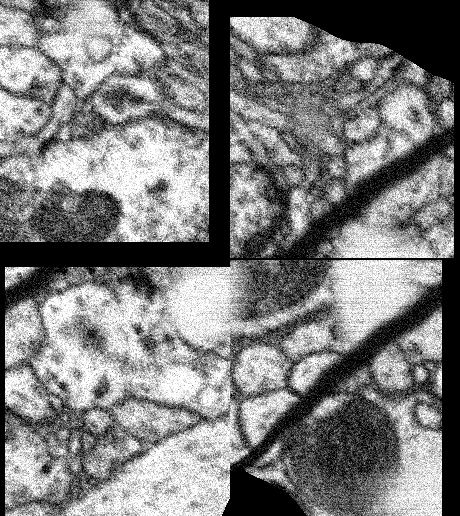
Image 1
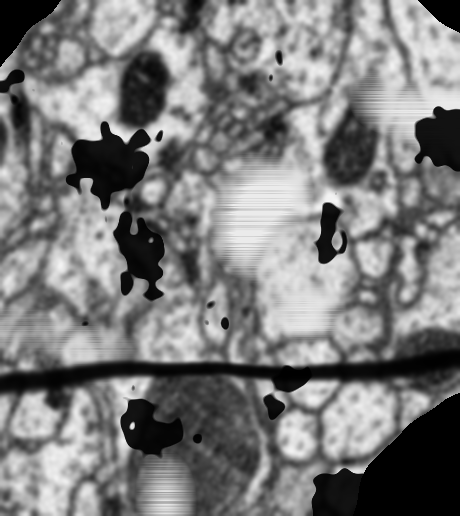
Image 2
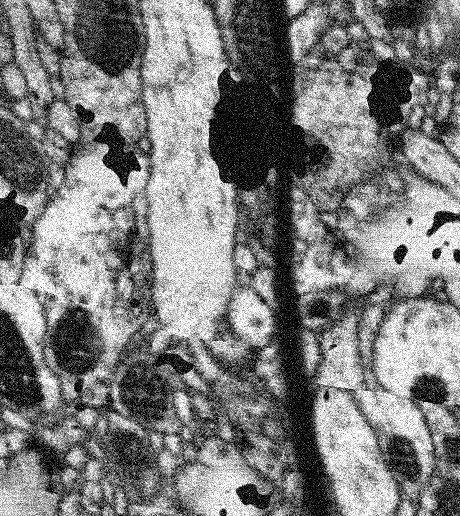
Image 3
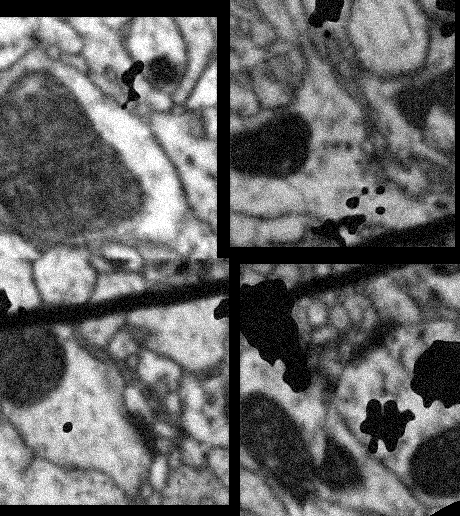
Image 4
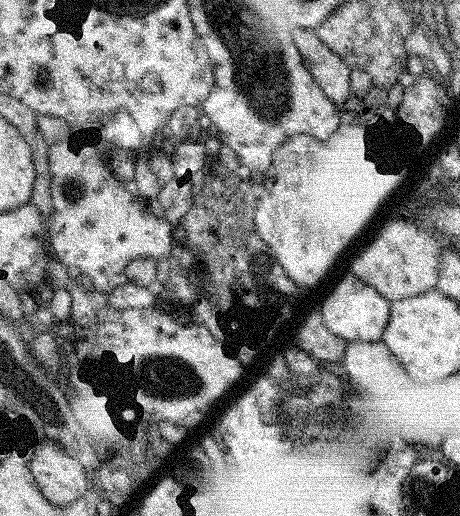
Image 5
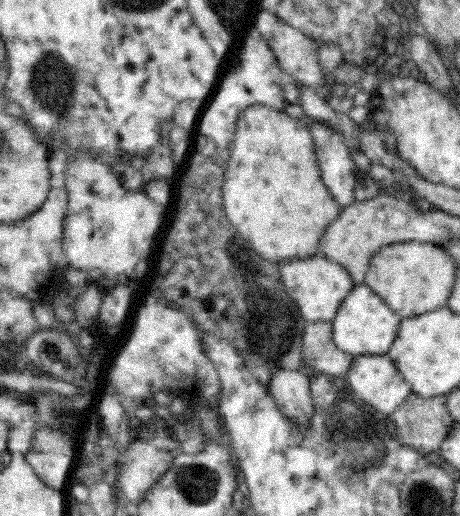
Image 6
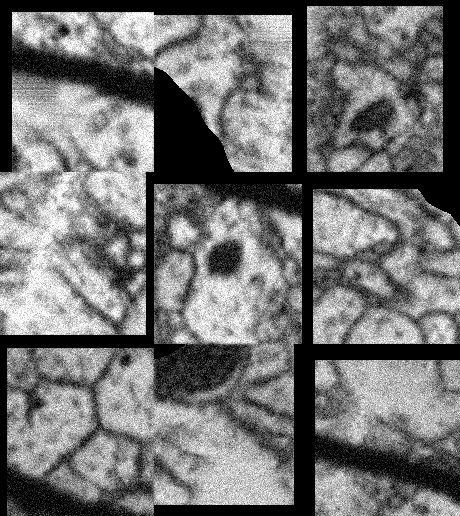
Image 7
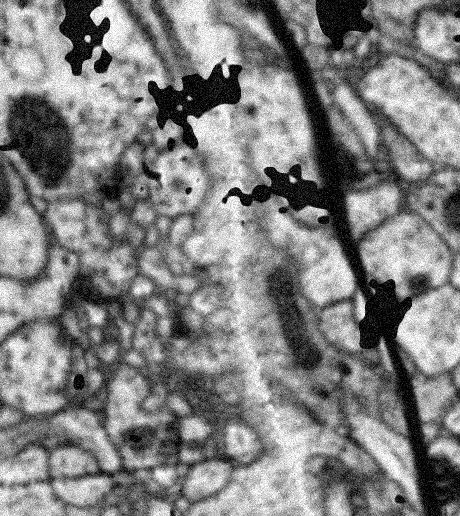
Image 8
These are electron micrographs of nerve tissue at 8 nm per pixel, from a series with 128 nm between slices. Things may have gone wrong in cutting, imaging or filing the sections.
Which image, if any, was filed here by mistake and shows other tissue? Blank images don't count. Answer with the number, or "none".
3

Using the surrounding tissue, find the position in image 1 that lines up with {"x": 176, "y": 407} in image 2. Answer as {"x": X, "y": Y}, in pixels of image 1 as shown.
{"x": 49, "y": 216}

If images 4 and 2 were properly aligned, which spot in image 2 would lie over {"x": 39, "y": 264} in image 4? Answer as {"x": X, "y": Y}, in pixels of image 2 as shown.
{"x": 312, "y": 405}

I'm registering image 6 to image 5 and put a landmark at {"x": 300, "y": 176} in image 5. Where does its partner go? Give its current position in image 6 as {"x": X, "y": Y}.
{"x": 265, "y": 158}

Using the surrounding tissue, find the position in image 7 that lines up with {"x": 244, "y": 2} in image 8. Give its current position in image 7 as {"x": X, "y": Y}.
{"x": 220, "y": 410}

